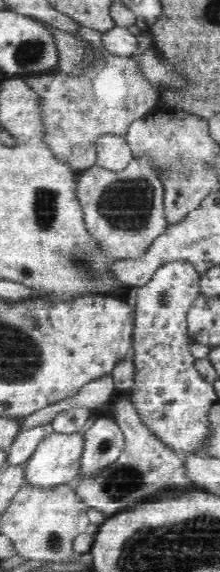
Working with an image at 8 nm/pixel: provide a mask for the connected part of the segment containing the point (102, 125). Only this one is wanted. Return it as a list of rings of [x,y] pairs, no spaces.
[[[75,22],[71,35],[84,46],[84,58],[78,70],[71,74],[57,69],[21,77],[24,85],[35,95],[38,102],[40,136],[44,145],[57,162],[68,166],[75,172],[88,169],[96,164],[94,142],[100,134],[113,133],[125,135],[126,130],[139,120],[147,117],[156,108],[156,92],[148,88],[132,57],[120,57],[106,50],[104,32]]]

